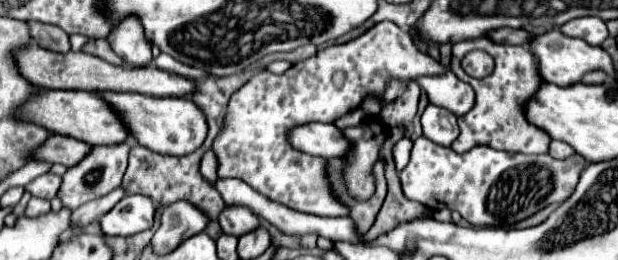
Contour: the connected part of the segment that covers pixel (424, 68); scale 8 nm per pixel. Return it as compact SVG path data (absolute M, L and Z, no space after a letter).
M378 22L362 36L320 50L316 56L294 64L284 74L272 74L268 70L258 72L250 78L240 90L236 90L230 98L228 112L224 116L224 126L214 140L212 150L218 156L218 176L220 178L240 178L250 184L254 190L270 198L272 202L284 204L296 212L314 214L314 216L346 216L348 208L342 206L330 192L330 184L324 172L324 160L308 154L298 154L298 150L290 150L286 142L286 130L290 126L300 126L306 122L334 122L350 110L356 110L366 96L382 98L382 90L390 78L416 78L422 74L444 74L444 66L436 62L426 52L420 52L412 40L412 36L400 30L394 22Z

